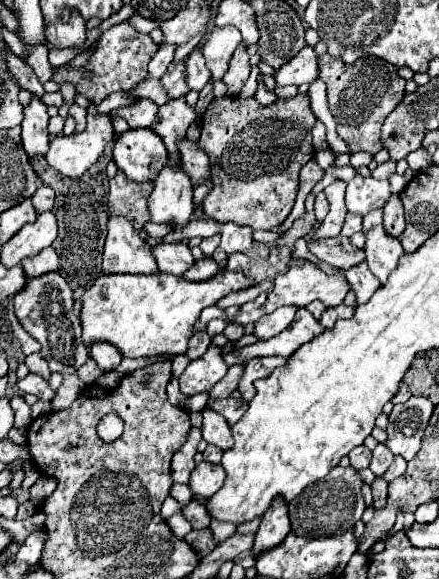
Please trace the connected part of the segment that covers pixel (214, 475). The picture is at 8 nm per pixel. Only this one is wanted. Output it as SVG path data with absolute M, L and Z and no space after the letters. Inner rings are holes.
M200 462L190 474L190 490L196 496L210 498L220 490L224 482L224 468L220 464L210 464L210 462Z

